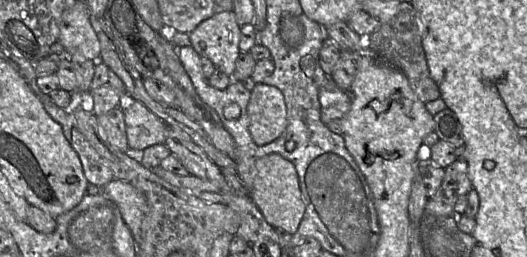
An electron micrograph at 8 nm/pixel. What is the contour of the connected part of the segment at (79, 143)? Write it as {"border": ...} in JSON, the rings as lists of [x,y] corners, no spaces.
{"border":[[[76,126],[72,129],[70,144],[81,160],[84,175],[89,183],[103,188],[114,179],[112,170]]]}

